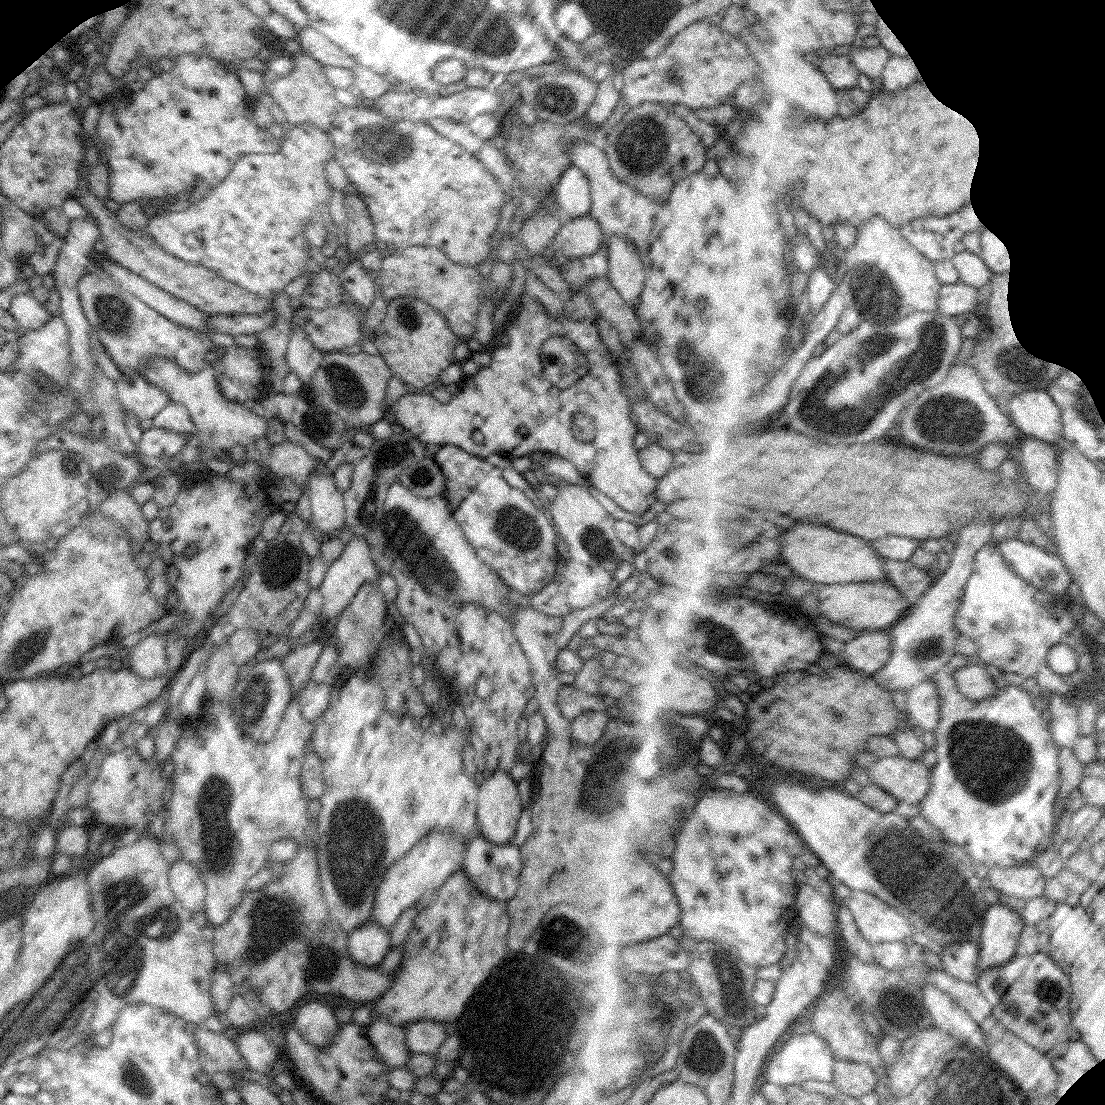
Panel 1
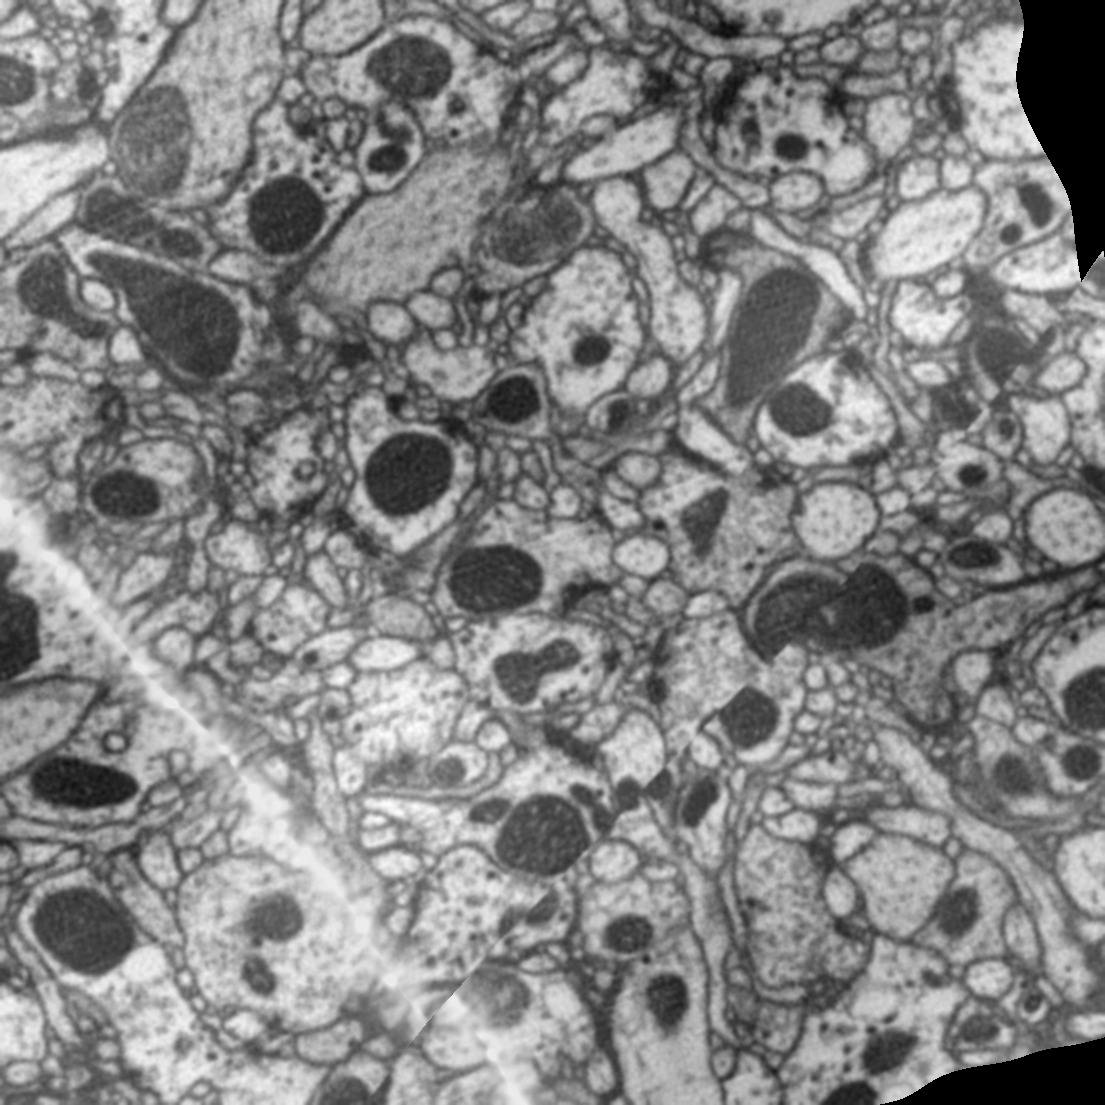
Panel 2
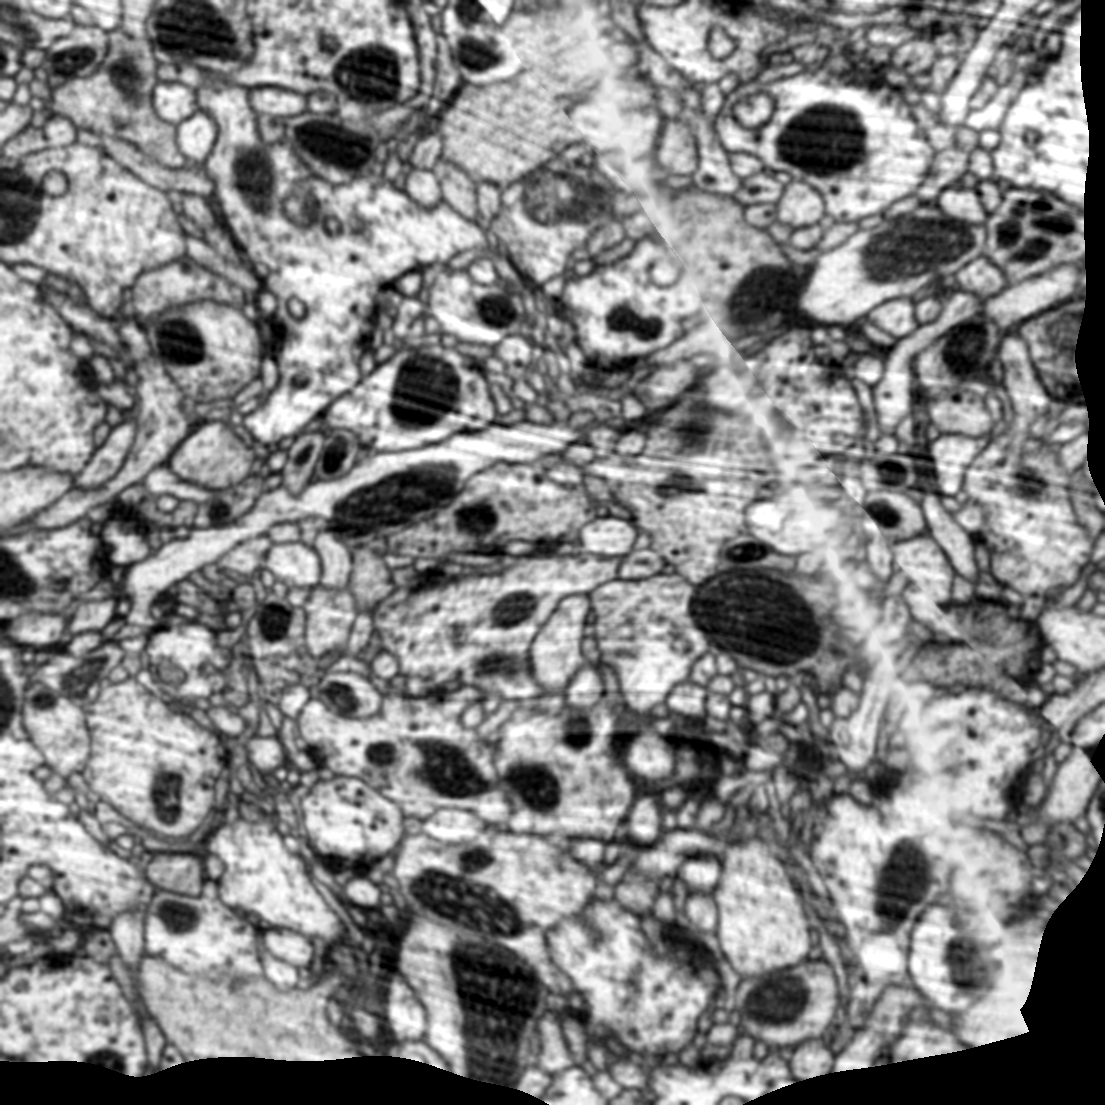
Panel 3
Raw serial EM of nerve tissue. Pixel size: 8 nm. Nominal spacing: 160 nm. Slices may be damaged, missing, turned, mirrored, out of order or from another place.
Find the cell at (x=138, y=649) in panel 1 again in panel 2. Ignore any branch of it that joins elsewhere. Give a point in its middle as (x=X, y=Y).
(x=394, y=863)

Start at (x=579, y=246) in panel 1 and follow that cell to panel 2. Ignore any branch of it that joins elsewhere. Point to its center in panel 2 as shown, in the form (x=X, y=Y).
(x=125, y=349)

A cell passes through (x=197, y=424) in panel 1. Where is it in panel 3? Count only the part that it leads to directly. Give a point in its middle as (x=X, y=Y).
(x=375, y=497)

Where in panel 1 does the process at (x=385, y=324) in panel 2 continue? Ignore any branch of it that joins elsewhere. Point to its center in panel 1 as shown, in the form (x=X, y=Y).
(x=655, y=460)

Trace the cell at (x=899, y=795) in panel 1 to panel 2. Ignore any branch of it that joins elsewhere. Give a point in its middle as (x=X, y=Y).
(x=792, y=193)

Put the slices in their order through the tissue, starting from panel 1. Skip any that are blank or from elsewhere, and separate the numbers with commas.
1, 3, 2

